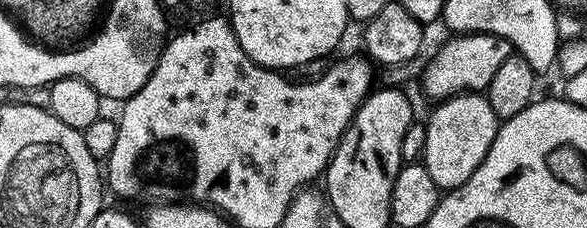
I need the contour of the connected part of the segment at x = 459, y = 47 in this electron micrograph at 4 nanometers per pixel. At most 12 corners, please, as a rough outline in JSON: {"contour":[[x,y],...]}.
{"contour":[[457,33],[429,59],[433,101],[481,93],[514,54],[497,35]]}

